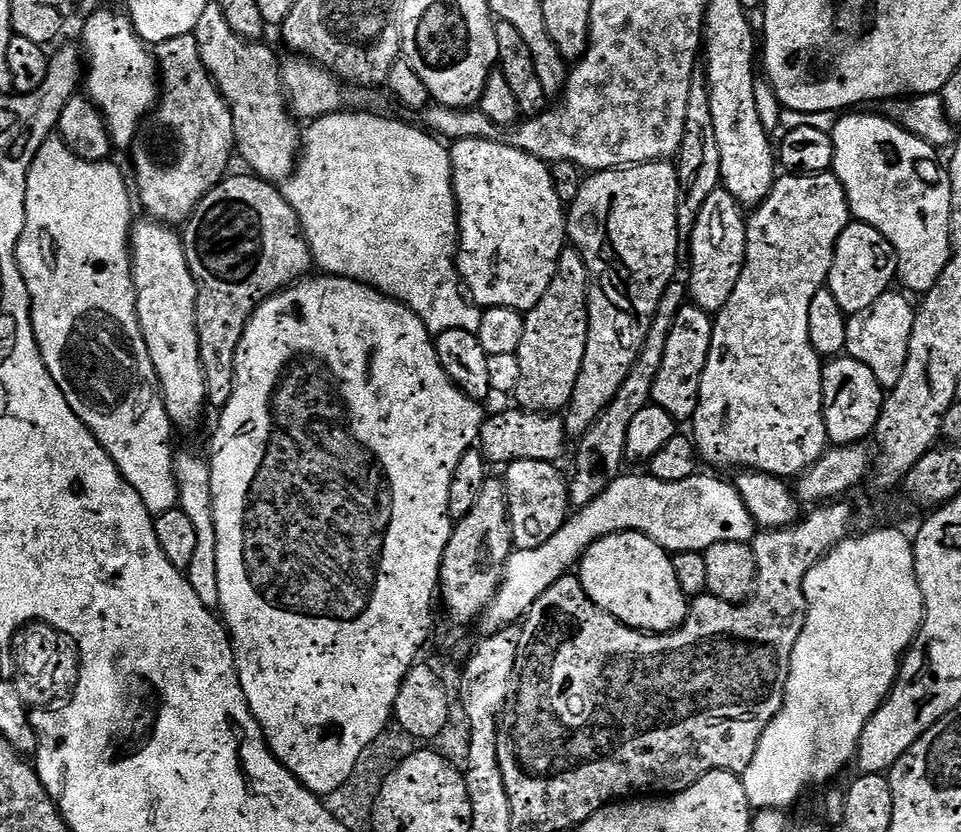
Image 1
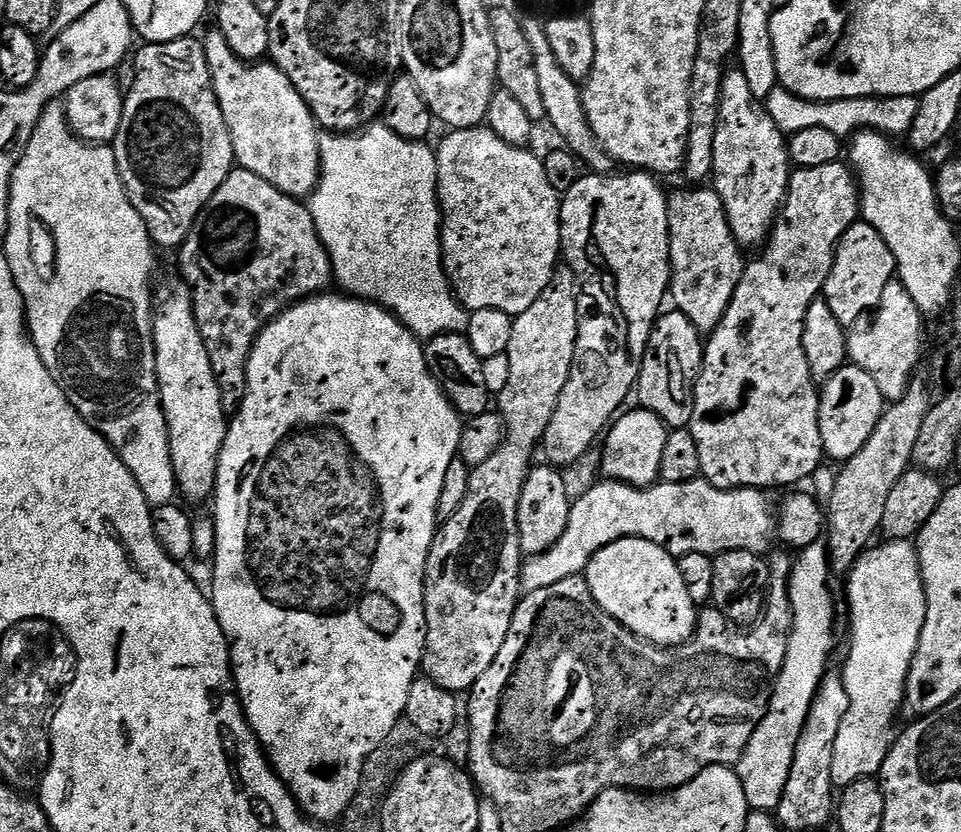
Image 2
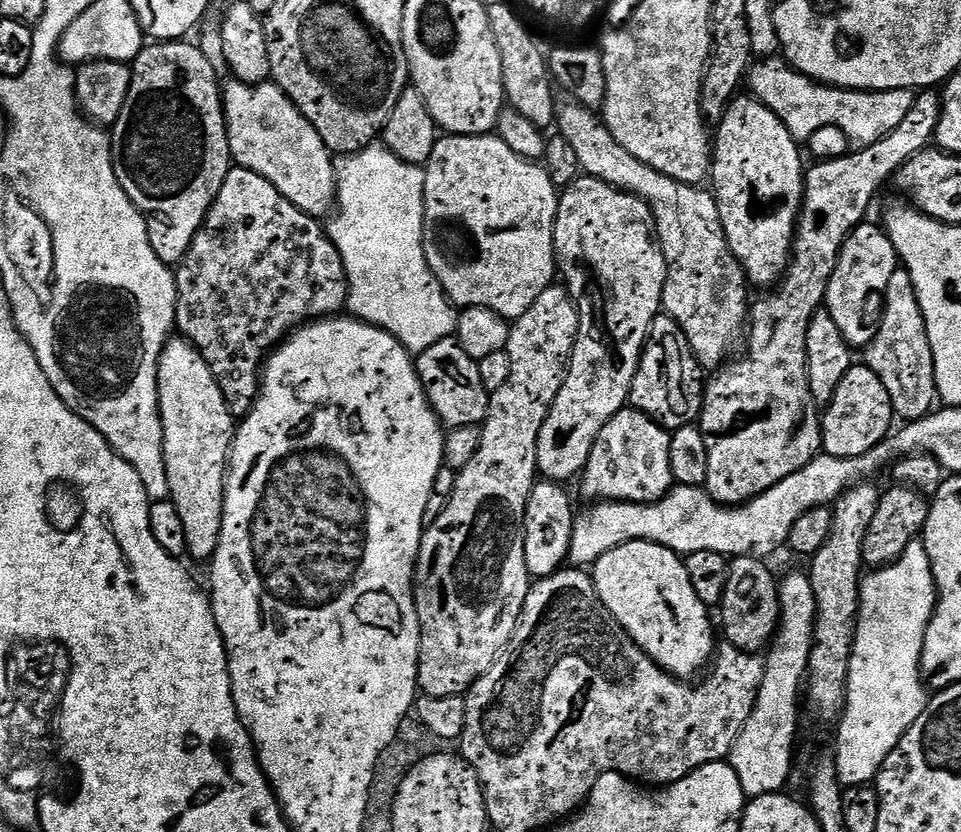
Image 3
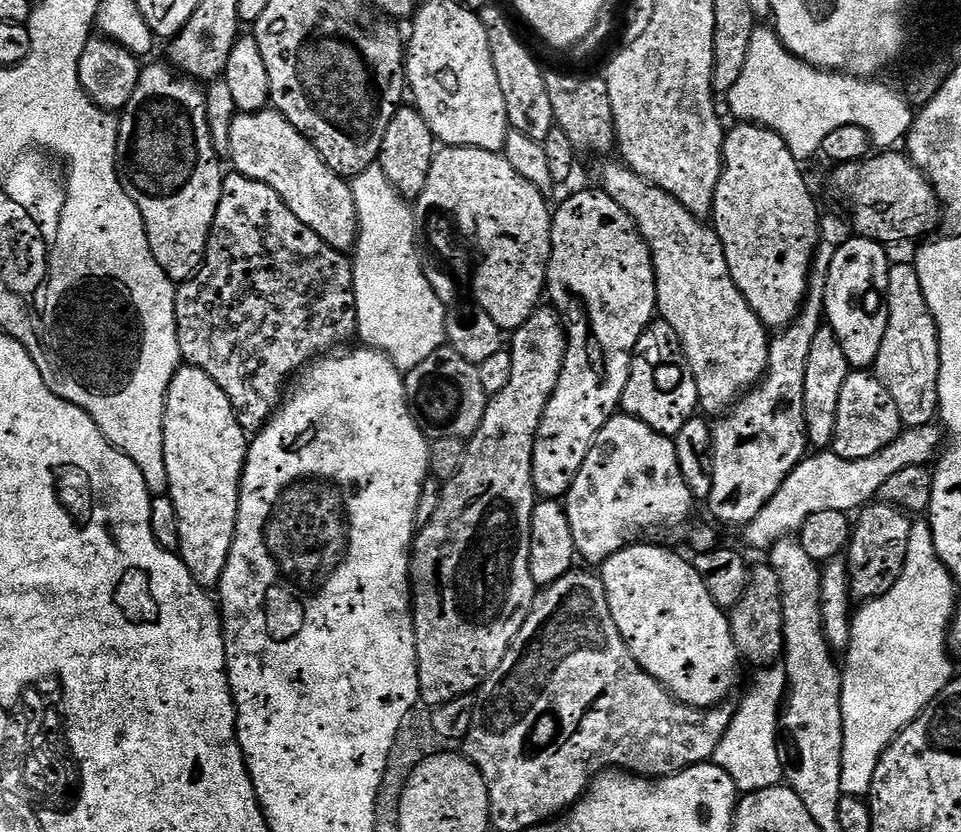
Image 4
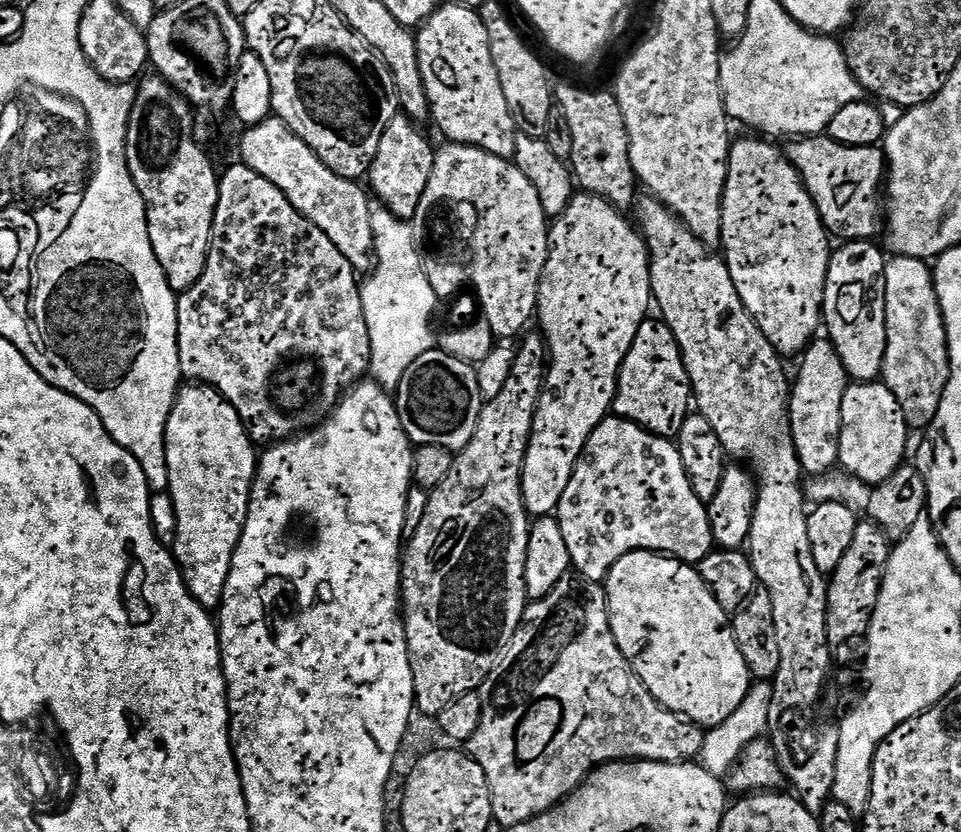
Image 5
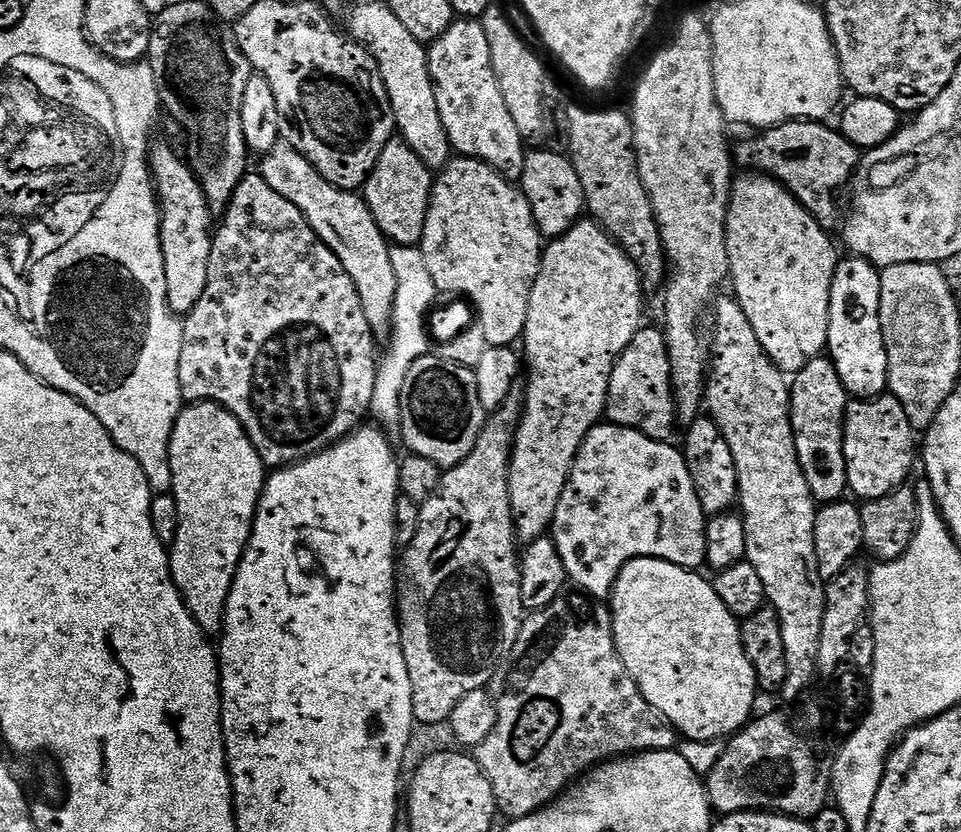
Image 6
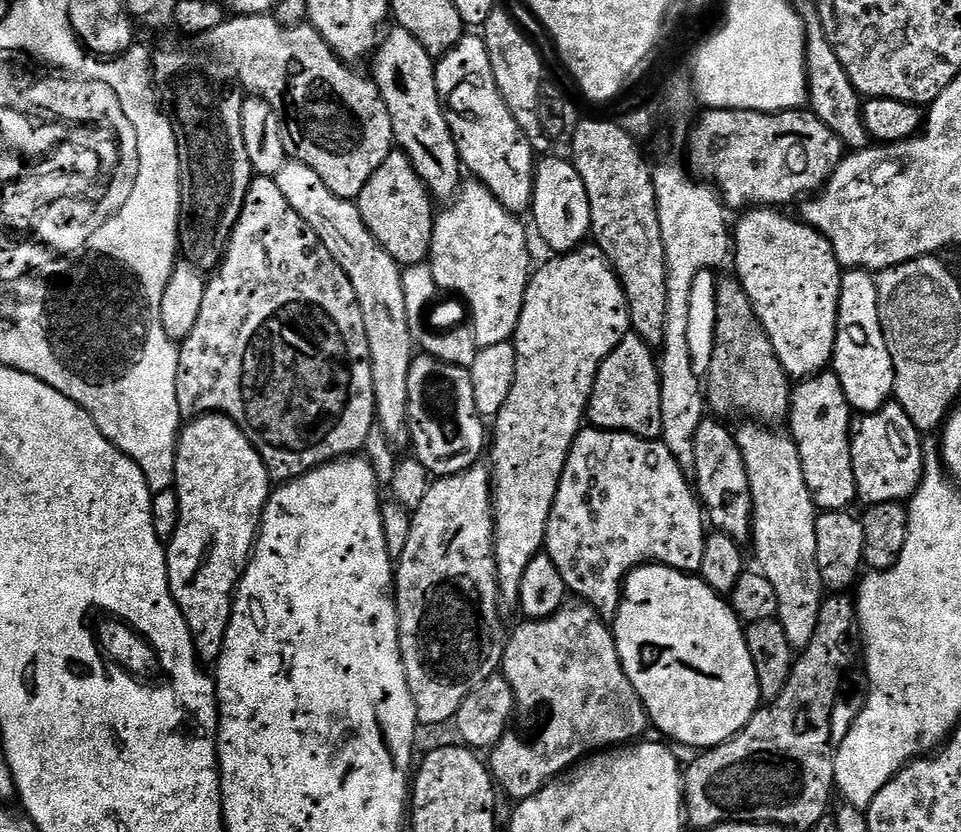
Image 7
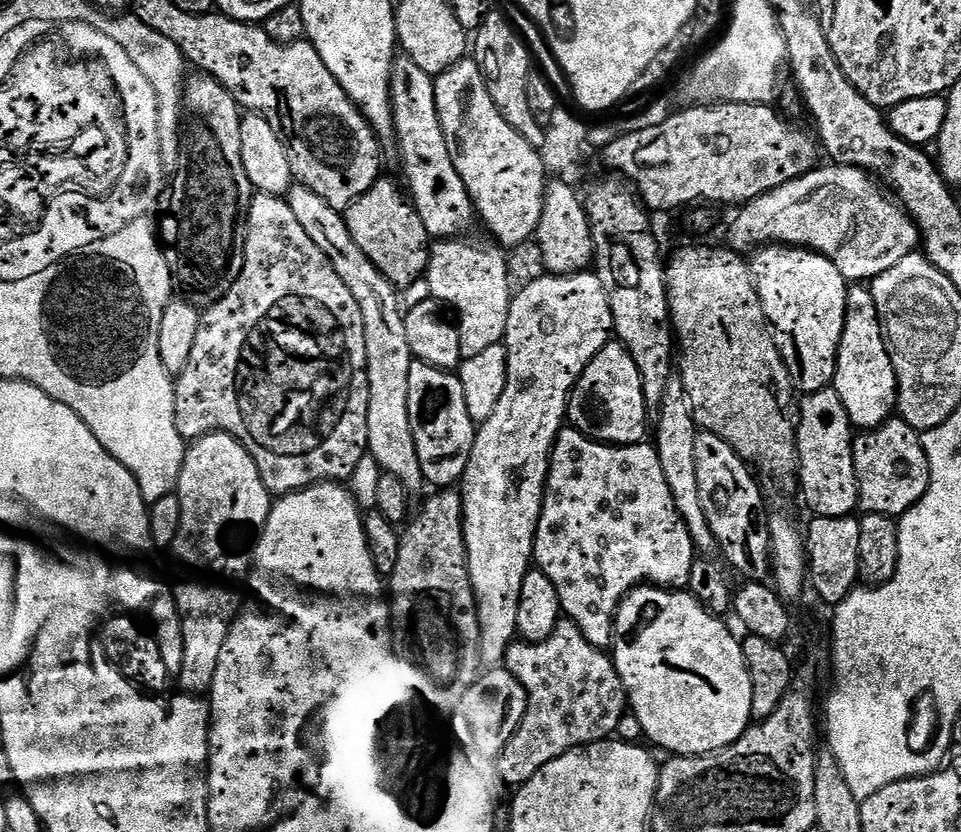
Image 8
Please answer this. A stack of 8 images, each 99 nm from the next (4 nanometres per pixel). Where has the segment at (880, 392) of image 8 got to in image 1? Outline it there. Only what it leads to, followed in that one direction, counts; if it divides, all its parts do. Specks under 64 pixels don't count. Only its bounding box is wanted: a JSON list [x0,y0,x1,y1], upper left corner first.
[826,222,897,314]

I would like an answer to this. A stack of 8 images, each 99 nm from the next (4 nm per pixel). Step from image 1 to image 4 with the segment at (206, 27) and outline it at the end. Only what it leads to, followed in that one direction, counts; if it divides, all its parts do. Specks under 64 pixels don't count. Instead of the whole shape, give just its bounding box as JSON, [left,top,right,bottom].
[228,110,356,250]

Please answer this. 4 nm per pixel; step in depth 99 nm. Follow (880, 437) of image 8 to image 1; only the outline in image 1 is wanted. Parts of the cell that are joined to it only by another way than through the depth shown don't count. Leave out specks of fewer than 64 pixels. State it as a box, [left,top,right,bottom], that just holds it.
[822,354,886,446]

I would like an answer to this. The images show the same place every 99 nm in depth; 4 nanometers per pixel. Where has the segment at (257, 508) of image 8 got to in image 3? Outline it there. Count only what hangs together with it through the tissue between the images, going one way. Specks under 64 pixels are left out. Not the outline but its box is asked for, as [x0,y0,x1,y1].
[156,338,234,562]

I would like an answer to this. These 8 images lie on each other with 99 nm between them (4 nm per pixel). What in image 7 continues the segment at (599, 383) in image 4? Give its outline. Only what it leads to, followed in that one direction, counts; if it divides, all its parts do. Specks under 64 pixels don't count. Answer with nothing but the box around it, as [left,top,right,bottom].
[490,247,630,609]

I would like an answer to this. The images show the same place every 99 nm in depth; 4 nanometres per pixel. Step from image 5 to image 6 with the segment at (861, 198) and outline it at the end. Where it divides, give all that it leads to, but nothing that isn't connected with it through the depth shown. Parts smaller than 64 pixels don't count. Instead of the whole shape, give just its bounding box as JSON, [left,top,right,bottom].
[734,120,861,230]

